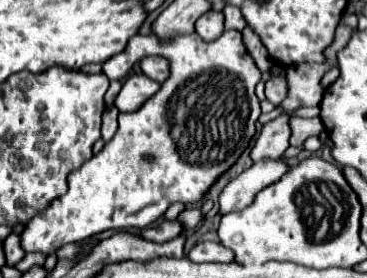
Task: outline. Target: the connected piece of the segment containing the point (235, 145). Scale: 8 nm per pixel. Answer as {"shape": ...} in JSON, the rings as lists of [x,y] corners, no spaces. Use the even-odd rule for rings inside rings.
{"shape":[[[223,31],[215,43],[205,43],[193,33],[177,37],[171,43],[159,43],[155,37],[135,35],[119,55],[113,55],[107,63],[103,63],[103,73],[109,79],[123,79],[131,71],[131,65],[147,55],[163,55],[169,59],[169,79],[139,111],[119,115],[119,129],[115,137],[105,143],[97,155],[83,163],[83,167],[69,175],[69,191],[55,199],[47,211],[41,211],[35,219],[31,219],[31,223],[27,223],[21,233],[23,251],[43,251],[47,255],[57,251],[61,245],[83,243],[107,229],[143,229],[163,217],[167,207],[175,201],[201,201],[203,193],[217,181],[217,177],[227,171],[249,147],[255,135],[255,123],[261,115],[259,99],[255,95],[255,85],[261,81],[261,71],[255,67],[255,61],[251,59],[239,31]]]}

